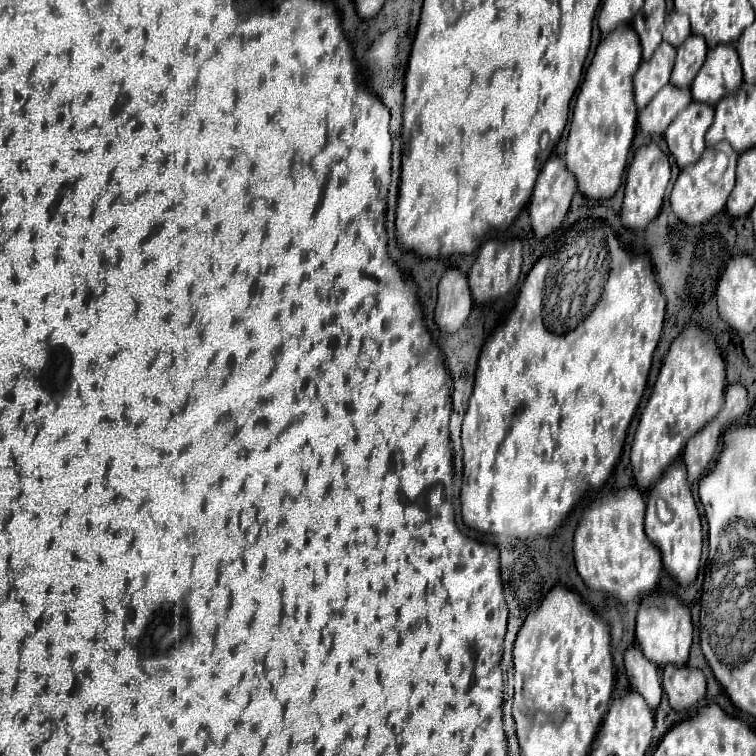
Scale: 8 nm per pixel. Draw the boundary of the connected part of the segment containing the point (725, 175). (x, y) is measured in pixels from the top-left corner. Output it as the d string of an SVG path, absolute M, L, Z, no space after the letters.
M706 149L704 157L698 163L684 167L674 183L674 189L670 193L670 207L672 207L674 215L686 225L702 225L708 219L712 219L714 215L718 215L724 209L726 199L734 187L734 171L736 171L738 153L732 151L728 155L728 163L726 163L726 169L722 173L716 171L714 155L716 155L714 149Z

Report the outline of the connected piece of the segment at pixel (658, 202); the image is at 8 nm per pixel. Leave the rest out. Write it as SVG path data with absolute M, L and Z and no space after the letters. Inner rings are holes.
M656 143L644 145L636 151L630 167L628 167L628 177L624 185L624 205L622 205L622 225L632 231L644 231L650 221L654 221L662 209L664 203L664 193L670 181L670 163L668 157L658 149Z

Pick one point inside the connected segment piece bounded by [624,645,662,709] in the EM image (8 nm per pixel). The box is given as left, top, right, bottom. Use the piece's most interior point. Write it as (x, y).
(643, 675)

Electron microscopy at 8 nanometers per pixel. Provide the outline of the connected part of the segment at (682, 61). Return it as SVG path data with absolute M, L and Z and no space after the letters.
M690 35L686 39L686 43L682 43L678 47L678 55L676 55L676 65L670 77L670 83L678 89L690 89L696 73L700 71L702 63L706 61L706 41L704 37L698 35Z

